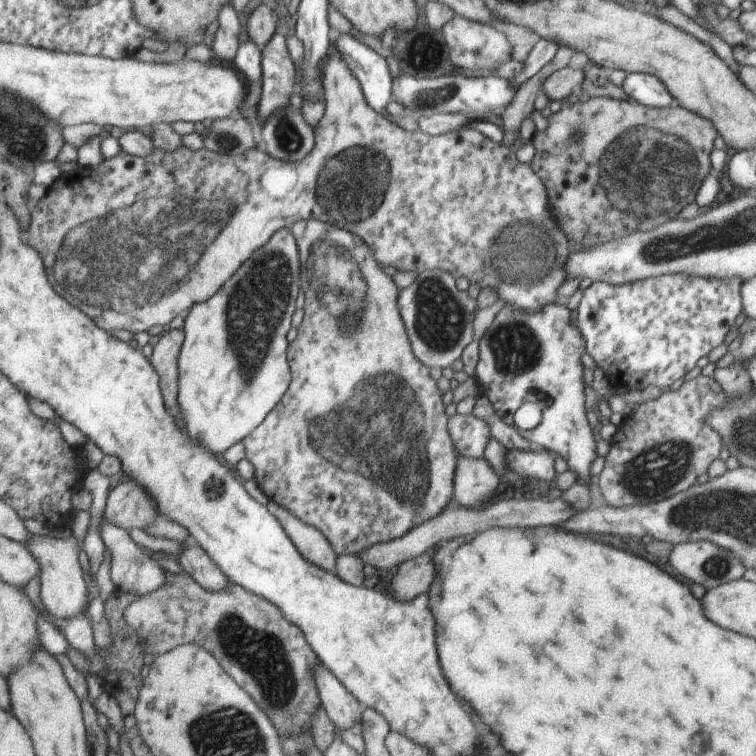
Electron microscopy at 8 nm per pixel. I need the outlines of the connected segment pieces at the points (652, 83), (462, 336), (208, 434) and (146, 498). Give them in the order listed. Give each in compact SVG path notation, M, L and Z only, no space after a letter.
M627 73L621 87L628 98L647 107L667 107L675 103L664 85L648 73Z
M425 270L400 291L399 310L408 334L412 354L427 369L451 367L472 342L475 299L459 292L454 279L443 270Z
M284 227L280 229L270 240L267 245L258 249L256 253L241 266L240 270L215 294L210 300L203 303L197 303L193 306L190 314L187 316L184 324L184 332L186 340L183 350L180 353L180 408L183 414L183 422L186 424L185 431L192 441L204 446L214 455L219 456L225 450L229 450L233 444L249 437L263 422L268 415L284 400L285 394L288 394L291 383L291 364L288 358L288 349L290 348L289 340L287 340L287 332L291 328L291 316L295 312L297 306L297 296L303 290L303 258L300 256L300 246L297 243L296 236L291 228Z
M134 479L119 484L109 493L105 516L106 520L114 526L119 526L127 531L132 528L145 531L148 527L155 525L161 515L163 514L160 514L156 500L141 483L136 482Z

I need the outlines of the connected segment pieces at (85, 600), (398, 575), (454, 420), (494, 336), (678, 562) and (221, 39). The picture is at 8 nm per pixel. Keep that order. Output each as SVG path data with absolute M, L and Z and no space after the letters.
M52 534L46 536L33 535L26 547L41 564L41 599L51 616L57 619L73 619L87 613L91 599L89 598L89 586L85 582L85 572L79 562L82 544L70 535L65 539L59 539Z
M431 550L426 551L415 560L400 563L397 566L391 579L391 596L401 598L401 600L411 600L417 594L425 592L433 580L433 560L431 560Z
M456 413L449 418L449 437L452 446L456 448L459 457L481 459L490 436L490 429L483 420L472 414L459 415Z
M506 303L501 304L501 310L497 312L495 319L491 322L489 328L487 328L486 332L481 336L478 340L478 347L480 350L479 355L479 365L476 369L475 380L477 387L480 389L480 393L487 396L487 400L491 404L491 410L495 412L495 414L503 421L505 424L509 426L513 426L512 423L512 414L513 410L519 408L523 402L535 402L539 404L542 411L541 422L535 426L532 430L527 431L519 431L518 434L526 439L532 447L537 450L545 450L551 451L555 453L557 456L560 456L566 463L567 469L572 471L575 474L577 480L576 482L581 482L583 484L589 483L589 466L591 466L591 462L595 460L595 442L593 442L593 436L591 436L590 426L591 424L587 424L588 420L593 420L592 418L585 418L586 411L583 410L585 406L583 406L583 380L581 380L581 352L583 352L583 342L581 340L580 332L569 325L569 310L566 308L565 303L552 303L551 305L546 305L541 311L538 311L534 314L526 314L516 309L511 309Z
M706 541L673 545L669 566L677 576L705 590L740 579L746 571L735 555Z
M233 2L228 3L218 15L218 28L212 41L211 48L217 60L232 60L235 63L240 44L239 34L245 28L244 16L233 8Z

